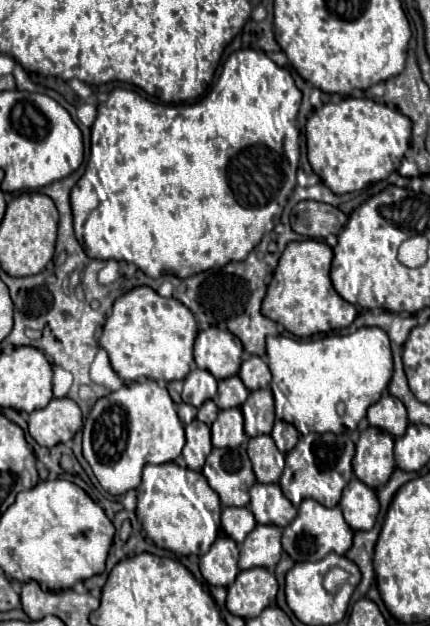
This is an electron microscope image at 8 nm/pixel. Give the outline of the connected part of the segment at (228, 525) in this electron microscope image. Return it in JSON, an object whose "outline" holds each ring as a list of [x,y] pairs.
{"outline":[[[223,507],[221,527],[233,541],[241,543],[255,525],[255,517],[247,507]]]}

